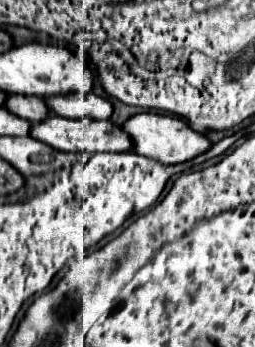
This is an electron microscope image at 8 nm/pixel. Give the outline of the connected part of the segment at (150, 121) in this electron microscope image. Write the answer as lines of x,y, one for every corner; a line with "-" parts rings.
151,112
135,114
121,128
125,128
125,132
129,132
129,138
133,140
131,152
157,160
159,164
185,162
185,160
205,152
211,146
203,134
191,130
181,118
173,118
173,116
161,116
161,114
151,114

